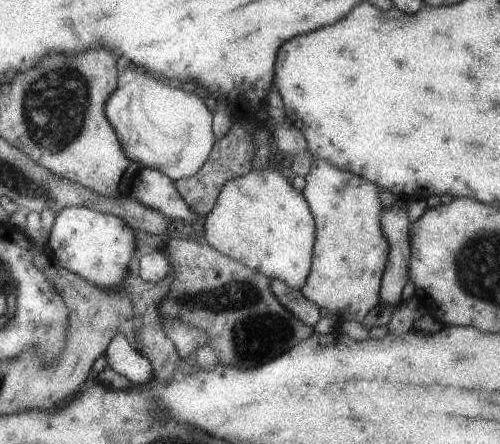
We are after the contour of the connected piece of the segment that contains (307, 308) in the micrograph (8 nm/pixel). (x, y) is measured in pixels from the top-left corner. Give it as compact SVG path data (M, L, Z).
M276 278L272 279L271 286L278 299L305 324L314 326L325 315L321 307L308 299L302 290L291 288L284 281Z

